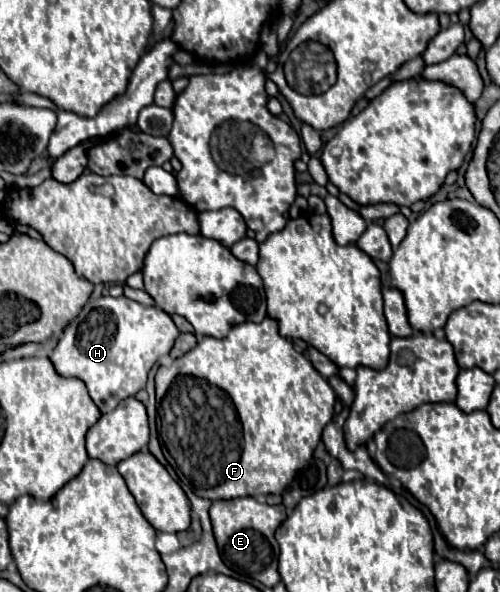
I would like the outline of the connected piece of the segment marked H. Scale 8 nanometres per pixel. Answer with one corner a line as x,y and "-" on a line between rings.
99,297
89,299
89,303
81,309
81,313
65,327
63,337
57,341
57,347
51,351
49,359
55,367
55,371
61,377
77,377
87,385
87,391
101,413
113,411
119,401
125,397
133,397
139,389
147,383
147,373
157,363
159,357
167,355
179,335
179,329
175,327
173,319
157,307
145,307
137,301
131,301
127,297

